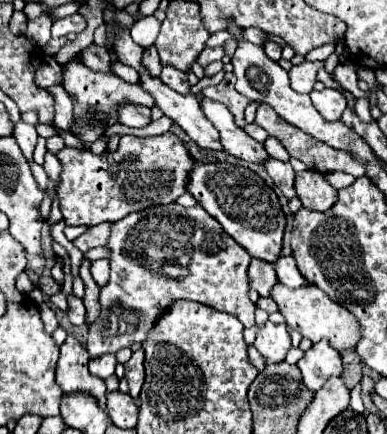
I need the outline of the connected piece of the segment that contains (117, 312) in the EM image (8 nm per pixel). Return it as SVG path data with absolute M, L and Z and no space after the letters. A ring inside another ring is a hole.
M169 204L133 212L113 226L109 248L111 278L109 284L101 288L101 316L89 326L85 346L91 358L117 352L133 342L143 342L149 326L153 326L161 312L179 298L233 314L245 328L253 326L255 304L247 296L247 266L251 256L245 254L245 248L233 242L223 226L205 214L201 206L183 208L179 204ZM167 272L173 272L173 278L169 278Z

